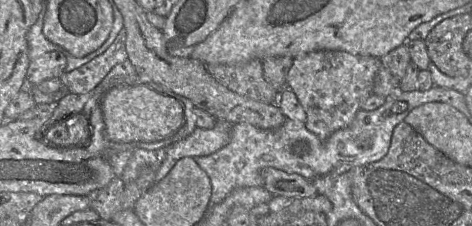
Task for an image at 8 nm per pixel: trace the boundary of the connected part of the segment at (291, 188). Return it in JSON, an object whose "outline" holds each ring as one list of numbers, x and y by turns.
{"outline":[[272,167,262,169,264,188,274,196,285,196,290,199,307,198,317,195,312,181,299,174,286,173]]}

